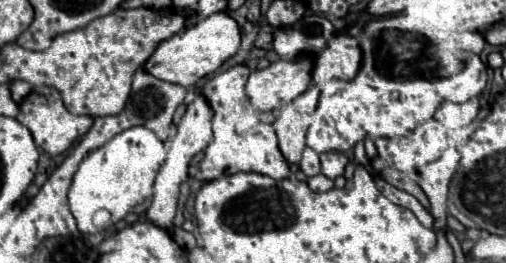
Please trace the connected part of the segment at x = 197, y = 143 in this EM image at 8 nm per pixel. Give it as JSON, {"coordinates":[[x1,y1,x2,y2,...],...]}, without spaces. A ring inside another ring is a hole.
{"coordinates":[[198,94,194,98,194,102,188,106,186,114,182,116,180,124,178,124,178,134,170,140,170,148,168,148,168,154,166,154,166,162,164,166,160,168,158,176,156,176,156,182,154,182,154,194,152,194,152,204,148,208,148,214,146,214,146,220,150,220,152,224,158,224,160,228,166,228,170,230,172,228,172,220,174,220,174,214,176,214,176,204,178,204,178,192,180,192,180,184,188,178,188,166,190,166,190,160,202,152,210,140,212,140,212,108,208,104,208,100,204,98,204,94]]}

